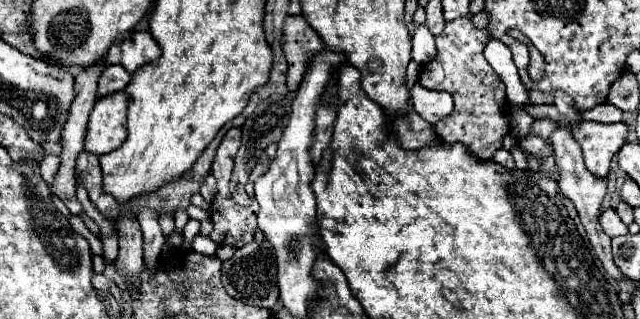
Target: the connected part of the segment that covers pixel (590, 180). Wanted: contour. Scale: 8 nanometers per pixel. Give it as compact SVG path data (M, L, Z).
M558 125L558 129L552 133L552 145L554 145L554 151L556 151L556 167L560 169L560 189L562 193L574 203L576 211L578 211L578 217L586 229L586 235L598 255L598 259L602 261L604 269L608 275L612 275L616 281L620 281L624 275L616 269L614 261L612 261L612 253L610 253L610 237L604 233L598 217L600 217L600 203L606 195L606 179L600 181L598 177L592 177L592 173L588 173L588 169L584 167L584 161L582 161L582 149L578 147L576 139L562 127Z

